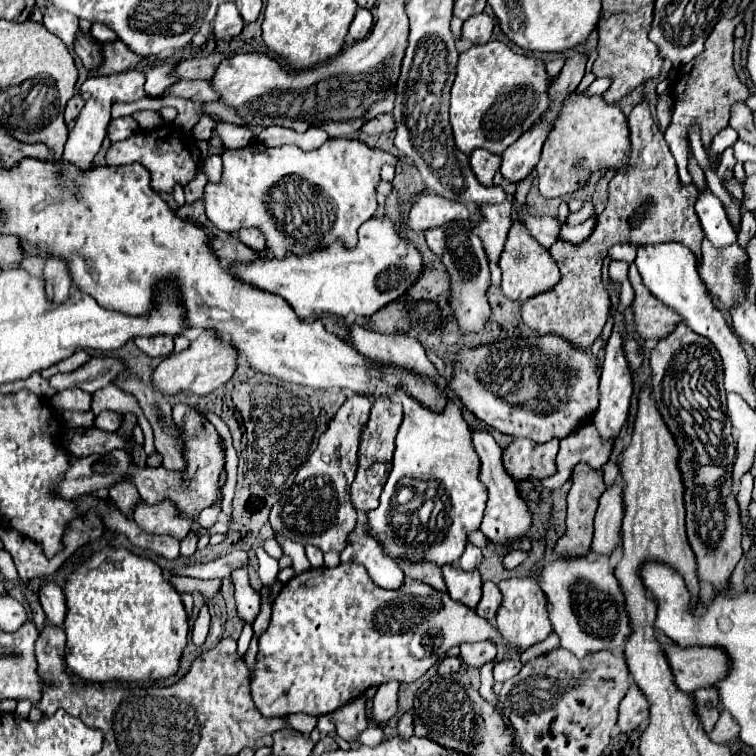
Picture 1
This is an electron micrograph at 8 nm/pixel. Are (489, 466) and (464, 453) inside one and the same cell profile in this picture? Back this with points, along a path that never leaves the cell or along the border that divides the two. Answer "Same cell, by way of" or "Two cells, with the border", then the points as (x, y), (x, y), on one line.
Two cells, with the border (471, 432), (474, 450), (480, 459), (479, 479), (487, 488), (489, 494), (480, 529)

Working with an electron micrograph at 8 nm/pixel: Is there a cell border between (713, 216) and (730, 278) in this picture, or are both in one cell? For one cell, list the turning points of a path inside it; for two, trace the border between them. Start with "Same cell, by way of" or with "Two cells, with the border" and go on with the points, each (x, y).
Two cells, with the border (705, 239), (707, 239), (707, 241), (710, 241), (710, 244), (713, 244), (716, 248), (725, 248), (730, 244), (736, 243)

